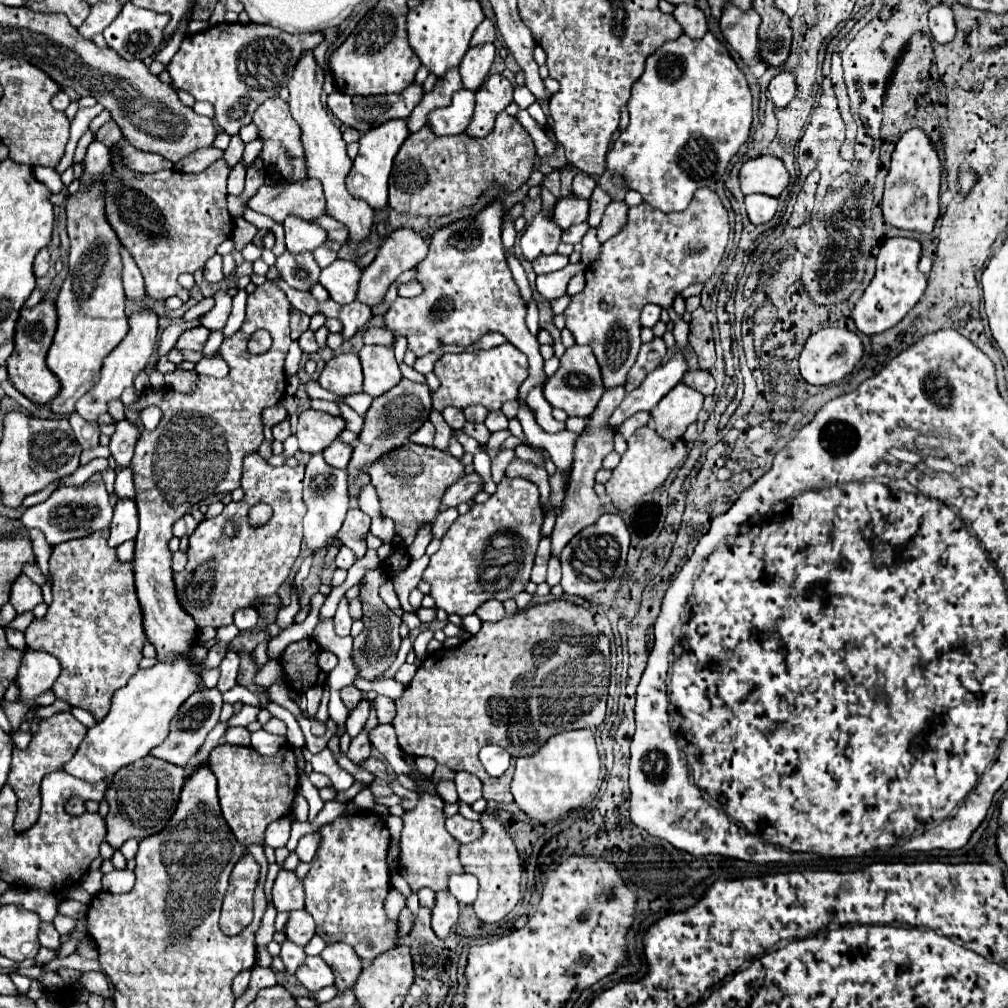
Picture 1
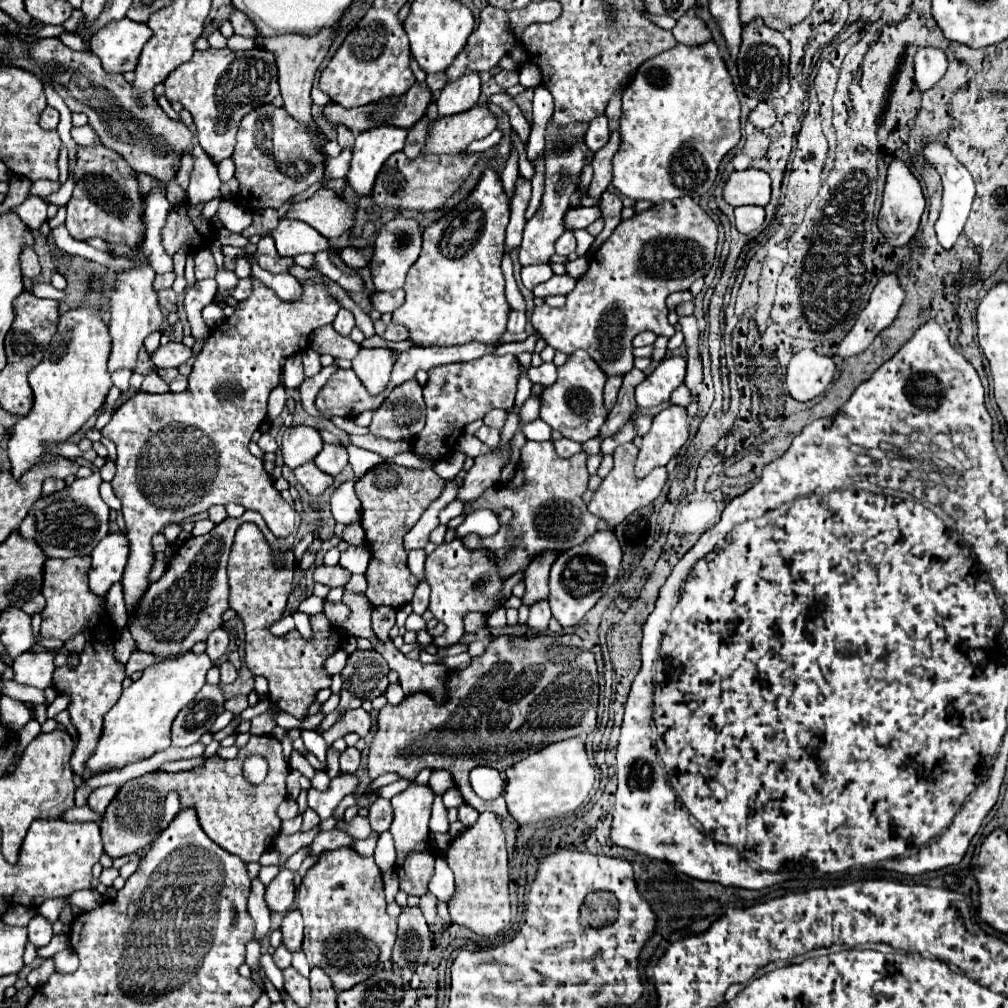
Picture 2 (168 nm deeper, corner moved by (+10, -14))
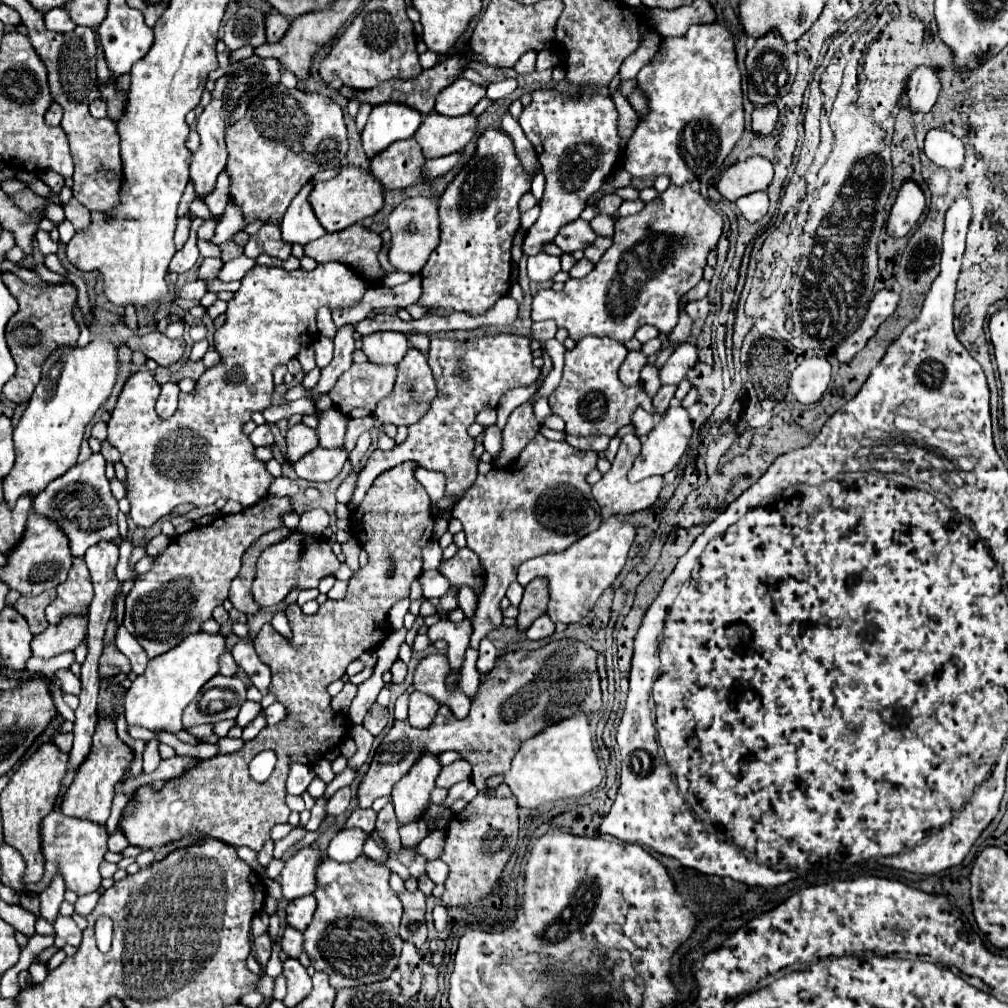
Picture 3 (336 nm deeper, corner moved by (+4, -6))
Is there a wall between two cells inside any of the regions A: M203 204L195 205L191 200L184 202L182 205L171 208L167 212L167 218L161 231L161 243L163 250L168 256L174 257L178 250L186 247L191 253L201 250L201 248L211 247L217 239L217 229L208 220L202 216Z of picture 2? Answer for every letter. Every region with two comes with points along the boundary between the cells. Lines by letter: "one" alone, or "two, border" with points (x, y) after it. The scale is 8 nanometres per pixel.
A: one

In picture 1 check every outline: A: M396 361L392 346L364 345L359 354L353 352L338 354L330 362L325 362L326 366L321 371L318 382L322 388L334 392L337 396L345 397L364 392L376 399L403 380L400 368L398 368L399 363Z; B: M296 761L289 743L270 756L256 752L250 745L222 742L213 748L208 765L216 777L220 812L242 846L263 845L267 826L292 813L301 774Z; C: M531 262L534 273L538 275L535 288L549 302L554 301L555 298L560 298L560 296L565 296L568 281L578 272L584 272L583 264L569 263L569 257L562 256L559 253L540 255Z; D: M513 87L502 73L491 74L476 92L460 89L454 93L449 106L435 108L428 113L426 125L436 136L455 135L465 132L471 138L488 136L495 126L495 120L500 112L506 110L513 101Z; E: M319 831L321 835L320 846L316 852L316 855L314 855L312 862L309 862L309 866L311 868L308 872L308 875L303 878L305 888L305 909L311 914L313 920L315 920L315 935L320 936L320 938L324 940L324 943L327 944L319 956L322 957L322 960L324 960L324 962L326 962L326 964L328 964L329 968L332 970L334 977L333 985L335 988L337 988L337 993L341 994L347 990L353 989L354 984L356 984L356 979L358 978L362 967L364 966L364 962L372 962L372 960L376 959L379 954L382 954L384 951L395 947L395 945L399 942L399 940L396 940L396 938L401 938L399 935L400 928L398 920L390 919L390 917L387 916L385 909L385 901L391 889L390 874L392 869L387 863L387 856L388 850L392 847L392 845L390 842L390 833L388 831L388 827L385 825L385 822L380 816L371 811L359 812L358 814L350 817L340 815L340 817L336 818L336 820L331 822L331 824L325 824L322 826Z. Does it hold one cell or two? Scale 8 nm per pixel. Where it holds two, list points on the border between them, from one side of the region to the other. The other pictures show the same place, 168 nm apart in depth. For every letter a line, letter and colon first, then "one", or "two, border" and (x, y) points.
A: two, border (359, 354), (363, 376), (363, 391)
B: one
C: two, border (568, 262), (564, 267), (556, 271), (538, 275)
D: two, border (475, 93), (471, 117), (465, 131)
E: two, border (327, 945), (336, 941), (346, 942), (363, 962)

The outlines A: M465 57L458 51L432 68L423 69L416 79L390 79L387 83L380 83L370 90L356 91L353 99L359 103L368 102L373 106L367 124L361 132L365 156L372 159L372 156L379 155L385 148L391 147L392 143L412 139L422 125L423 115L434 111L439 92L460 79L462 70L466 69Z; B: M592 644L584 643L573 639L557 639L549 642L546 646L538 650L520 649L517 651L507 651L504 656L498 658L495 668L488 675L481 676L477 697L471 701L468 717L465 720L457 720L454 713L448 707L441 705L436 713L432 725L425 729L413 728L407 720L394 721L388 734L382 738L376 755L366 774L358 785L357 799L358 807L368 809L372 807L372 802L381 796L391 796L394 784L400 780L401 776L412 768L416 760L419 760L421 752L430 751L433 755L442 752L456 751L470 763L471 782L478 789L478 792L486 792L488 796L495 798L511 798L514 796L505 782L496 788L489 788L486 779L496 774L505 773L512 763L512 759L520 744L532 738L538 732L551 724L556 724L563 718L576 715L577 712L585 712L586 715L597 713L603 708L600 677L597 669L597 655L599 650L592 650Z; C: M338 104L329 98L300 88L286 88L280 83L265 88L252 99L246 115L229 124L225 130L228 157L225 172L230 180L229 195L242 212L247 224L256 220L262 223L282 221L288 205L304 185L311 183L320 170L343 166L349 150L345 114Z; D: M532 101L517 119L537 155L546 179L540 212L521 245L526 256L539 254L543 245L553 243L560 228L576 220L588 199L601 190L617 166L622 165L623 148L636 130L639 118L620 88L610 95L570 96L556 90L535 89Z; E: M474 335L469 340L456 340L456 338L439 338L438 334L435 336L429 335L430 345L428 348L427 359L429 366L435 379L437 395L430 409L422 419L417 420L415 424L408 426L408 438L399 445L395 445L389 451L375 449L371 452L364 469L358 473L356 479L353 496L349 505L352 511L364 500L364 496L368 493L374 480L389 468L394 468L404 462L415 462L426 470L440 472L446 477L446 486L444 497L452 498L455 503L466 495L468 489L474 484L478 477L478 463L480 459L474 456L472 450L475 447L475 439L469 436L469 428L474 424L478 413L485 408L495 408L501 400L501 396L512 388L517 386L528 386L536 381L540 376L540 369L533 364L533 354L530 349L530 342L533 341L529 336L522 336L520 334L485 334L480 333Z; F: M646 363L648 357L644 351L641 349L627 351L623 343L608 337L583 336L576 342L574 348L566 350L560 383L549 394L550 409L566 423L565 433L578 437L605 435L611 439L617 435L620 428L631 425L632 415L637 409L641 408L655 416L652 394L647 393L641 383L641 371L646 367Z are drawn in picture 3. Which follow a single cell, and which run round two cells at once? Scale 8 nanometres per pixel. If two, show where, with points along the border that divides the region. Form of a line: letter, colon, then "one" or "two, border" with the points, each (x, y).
A: two, border (373, 107), (378, 103), (396, 101), (408, 104), (422, 115)
B: one
C: one
D: two, border (610, 95), (610, 99), (618, 113), (617, 130), (624, 143)
E: one
F: two, border (627, 351), (619, 366), (618, 377), (625, 385), (640, 383)

